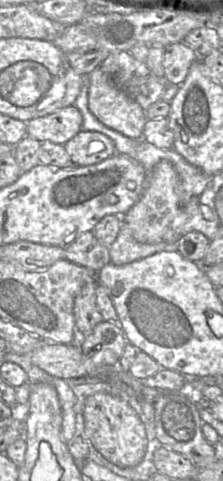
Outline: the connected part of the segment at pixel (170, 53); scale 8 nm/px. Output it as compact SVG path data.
M183 42L167 45L163 50L165 79L169 85L180 86L185 81L192 64L201 58Z

